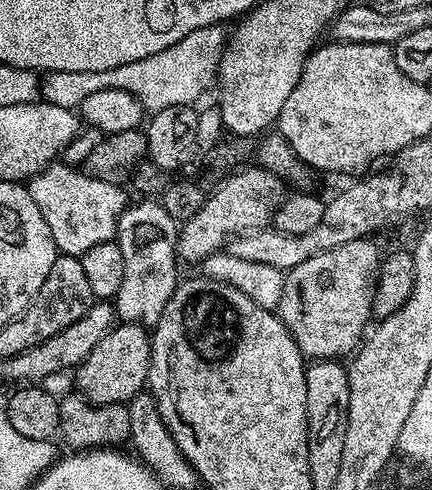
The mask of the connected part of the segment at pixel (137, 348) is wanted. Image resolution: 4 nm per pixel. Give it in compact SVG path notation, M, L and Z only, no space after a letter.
M118 322L115 325L72 372L77 395L89 404L126 404L147 387L150 378L151 333L140 324Z

